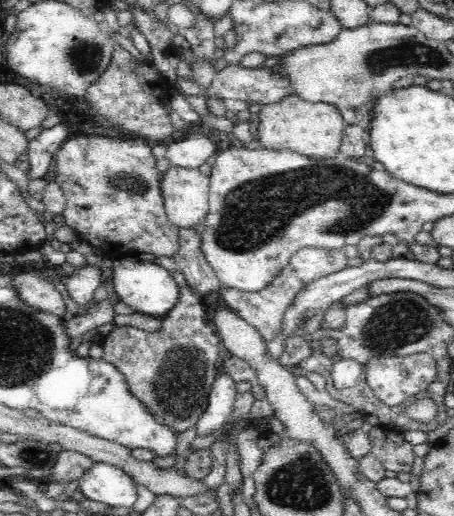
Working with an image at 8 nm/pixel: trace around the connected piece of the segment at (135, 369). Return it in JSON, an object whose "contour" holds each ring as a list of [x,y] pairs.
{"contour":[[[178,267],[176,268],[173,279],[181,288],[181,294],[176,306],[166,316],[160,318],[160,331],[152,333],[131,326],[116,326],[107,336],[103,337],[100,344],[103,349],[101,358],[118,369],[130,394],[138,399],[144,409],[153,415],[158,423],[179,434],[196,426],[208,405],[210,389],[216,379],[216,361],[218,361],[221,343],[214,327],[206,325],[207,312],[202,307],[198,293],[192,291],[184,274],[178,270]]]}

